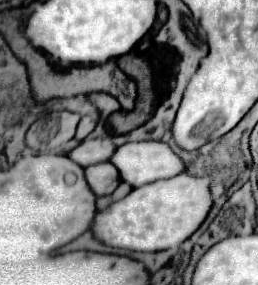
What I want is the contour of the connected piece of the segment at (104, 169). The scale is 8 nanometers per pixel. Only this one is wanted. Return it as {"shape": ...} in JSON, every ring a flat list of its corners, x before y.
{"shape":[[102,162,102,164,88,166,86,168,86,178,88,178,88,184,92,186,94,194,98,194,98,196,112,194,118,188,118,184,122,182,120,174,118,174,118,168,112,166,112,162]]}

